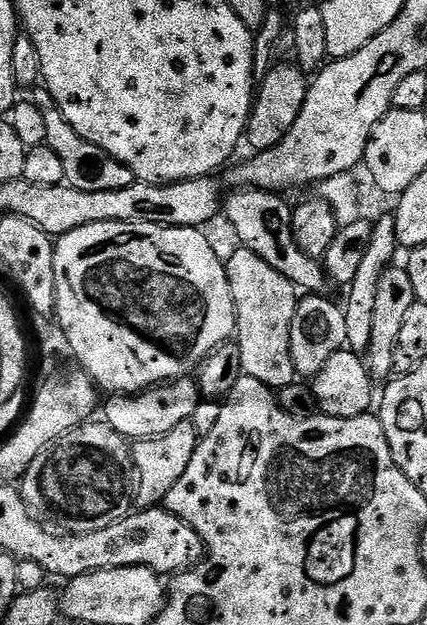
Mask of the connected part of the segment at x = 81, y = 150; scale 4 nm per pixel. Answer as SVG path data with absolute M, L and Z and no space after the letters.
M42 87L36 88L33 100L37 107L41 107L41 115L45 118L45 135L50 149L61 158L61 164L65 166L65 182L73 186L77 191L121 191L121 187L129 187L136 182L133 171L125 167L113 155L101 151L101 147L93 147L89 139L81 139L73 127L61 115L57 103L49 95L49 91Z

